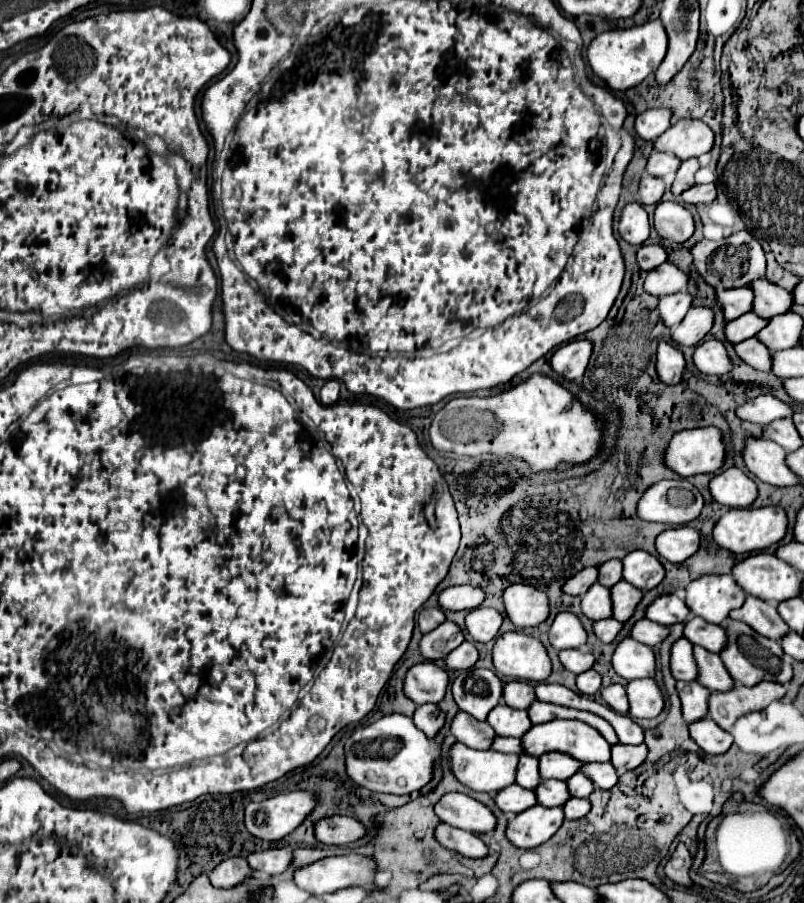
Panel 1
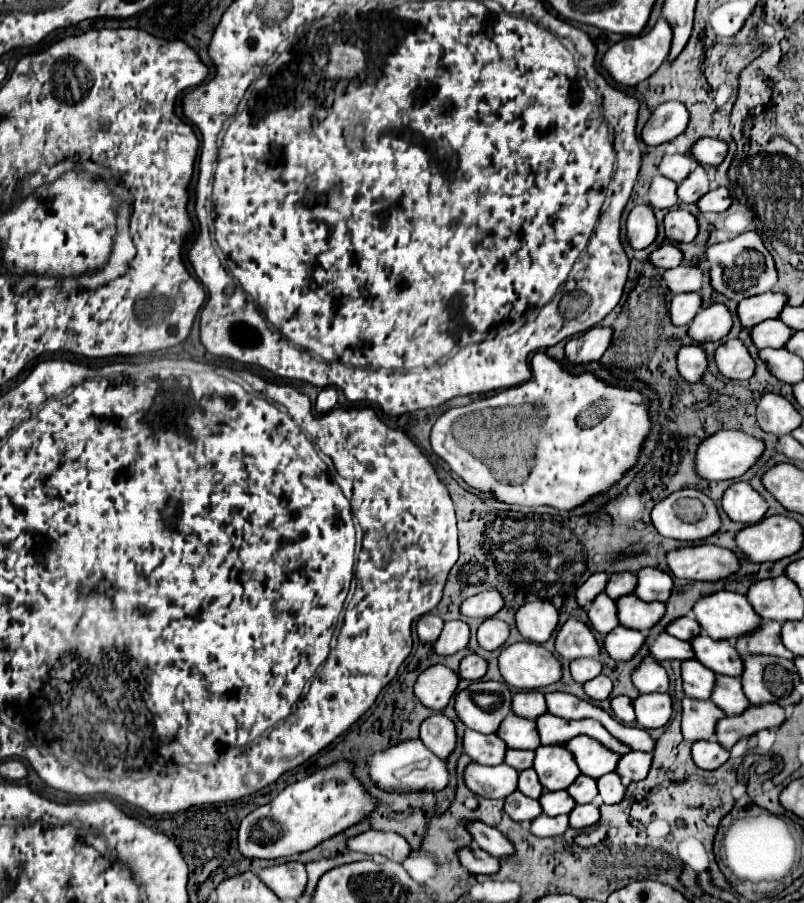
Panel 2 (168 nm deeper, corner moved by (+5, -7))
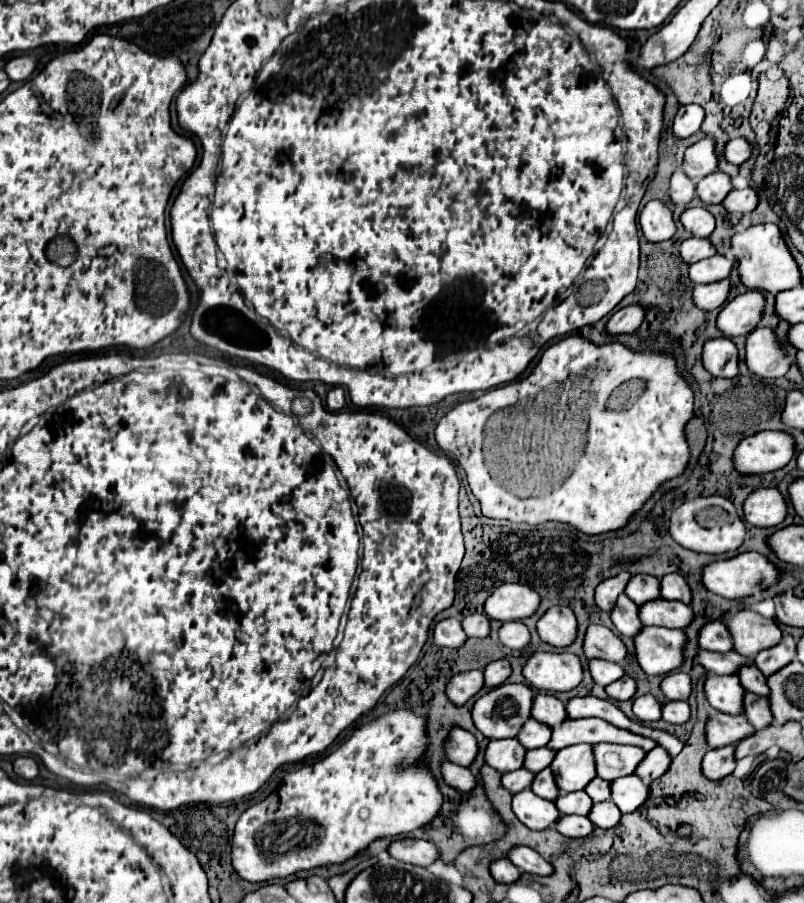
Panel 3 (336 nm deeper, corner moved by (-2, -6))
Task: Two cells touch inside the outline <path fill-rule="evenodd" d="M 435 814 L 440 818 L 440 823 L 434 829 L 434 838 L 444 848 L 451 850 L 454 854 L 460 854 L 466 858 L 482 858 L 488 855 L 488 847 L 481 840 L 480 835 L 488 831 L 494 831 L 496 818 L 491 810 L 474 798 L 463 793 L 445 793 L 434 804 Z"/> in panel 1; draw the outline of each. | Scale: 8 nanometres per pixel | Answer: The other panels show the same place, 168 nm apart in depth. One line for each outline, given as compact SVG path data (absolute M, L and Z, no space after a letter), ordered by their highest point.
M445 793L434 804L434 811L440 822L472 834L483 835L496 827L496 818L491 810L467 794Z
M440 822L435 827L433 835L444 848L451 850L454 854L466 856L466 858L480 859L489 853L480 835L472 834L461 828L454 828L445 822Z

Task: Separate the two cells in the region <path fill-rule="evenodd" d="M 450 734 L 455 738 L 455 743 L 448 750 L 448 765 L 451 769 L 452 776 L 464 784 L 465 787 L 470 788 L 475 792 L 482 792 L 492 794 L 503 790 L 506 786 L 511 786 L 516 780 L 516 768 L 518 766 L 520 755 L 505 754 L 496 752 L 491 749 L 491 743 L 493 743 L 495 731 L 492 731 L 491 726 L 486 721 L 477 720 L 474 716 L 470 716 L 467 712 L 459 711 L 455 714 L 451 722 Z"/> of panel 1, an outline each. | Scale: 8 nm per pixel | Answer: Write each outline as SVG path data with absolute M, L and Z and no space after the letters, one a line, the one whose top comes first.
M459 711L455 714L450 728L450 734L454 736L455 741L476 750L491 749L495 731L492 731L486 721L477 720L467 712Z
M459 741L452 744L448 753L452 776L470 790L493 796L515 783L520 755L476 750Z

